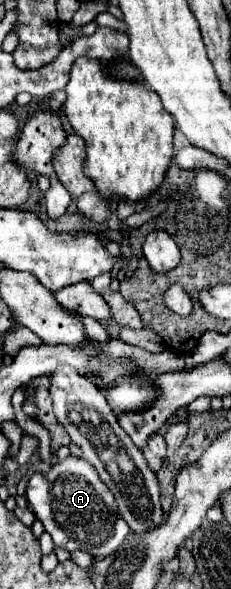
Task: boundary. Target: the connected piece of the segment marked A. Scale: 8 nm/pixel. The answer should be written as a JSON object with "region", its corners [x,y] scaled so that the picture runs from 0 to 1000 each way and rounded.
{"region":[[[329,772],[251,783],[208,803],[147,803],[121,817],[113,840],[139,868],[225,908],[242,929],[303,939],[346,932],[407,946],[468,946],[502,929],[519,929],[554,905],[554,891],[511,878],[485,834],[433,817],[416,796]]]}

